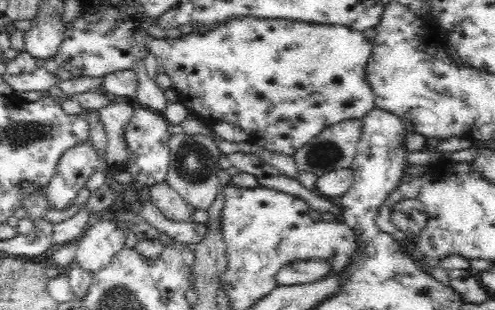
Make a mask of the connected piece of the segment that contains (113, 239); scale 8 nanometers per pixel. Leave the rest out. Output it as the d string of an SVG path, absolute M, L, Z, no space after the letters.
M102 218L80 237L74 261L90 274L105 269L111 259L125 248L126 234L127 231L116 221Z

